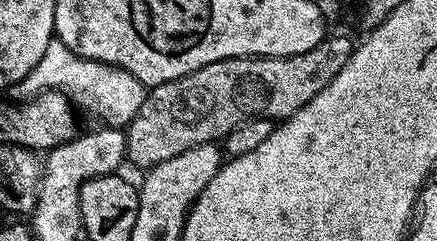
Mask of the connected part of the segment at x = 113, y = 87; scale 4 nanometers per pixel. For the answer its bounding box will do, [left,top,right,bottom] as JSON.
[16,40,148,128]

